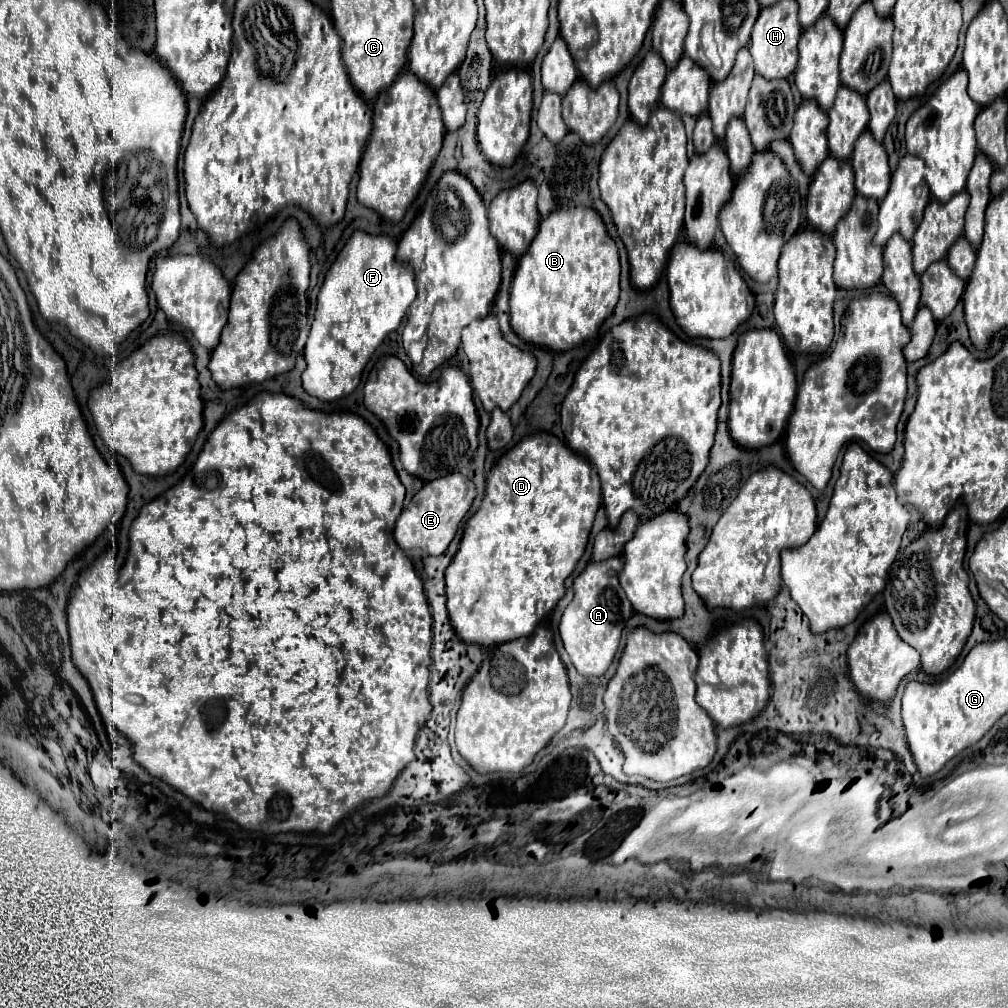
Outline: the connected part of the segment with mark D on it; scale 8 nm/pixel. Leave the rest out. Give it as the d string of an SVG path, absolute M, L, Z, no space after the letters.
M533 433L523 437L515 447L511 447L505 455L501 455L493 469L487 475L485 481L485 497L481 501L481 507L477 509L477 513L467 521L459 551L455 553L451 565L447 567L445 573L445 583L447 583L447 611L449 611L449 619L451 625L455 627L457 635L465 641L465 643L481 643L481 645L497 645L497 643L505 643L505 641L515 641L521 637L529 637L537 623L557 605L557 601L563 597L563 583L565 579L571 575L571 571L575 569L577 561L581 559L585 545L589 541L589 531L595 519L595 513L601 505L601 487L599 487L599 477L595 467L591 467L585 459L581 459L575 451L571 451L567 445L563 445L555 435L551 433Z

